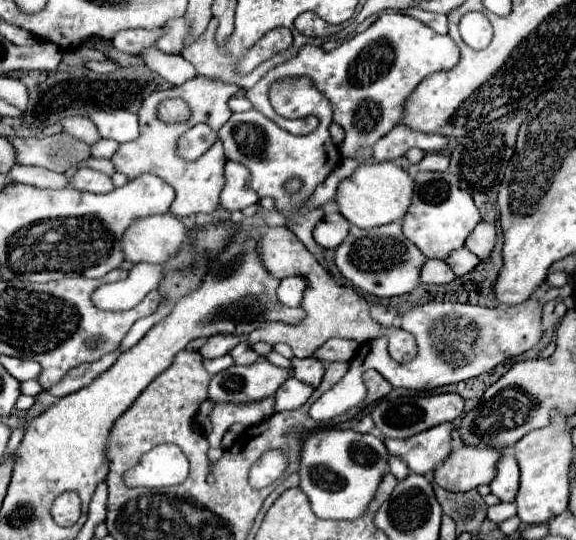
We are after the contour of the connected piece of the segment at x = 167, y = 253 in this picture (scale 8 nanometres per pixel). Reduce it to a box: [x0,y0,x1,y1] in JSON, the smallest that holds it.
[119,213,185,263]

